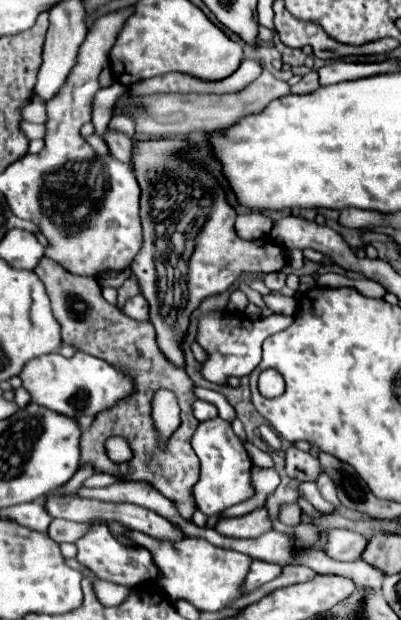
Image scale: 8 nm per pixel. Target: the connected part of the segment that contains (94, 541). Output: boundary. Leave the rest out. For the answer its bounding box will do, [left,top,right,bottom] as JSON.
[76,522,156,586]

